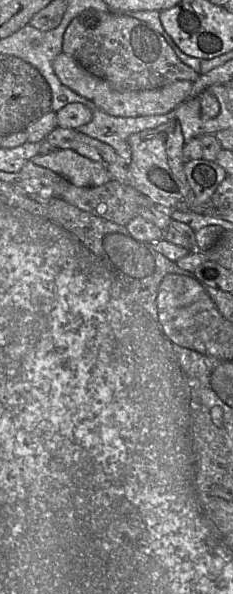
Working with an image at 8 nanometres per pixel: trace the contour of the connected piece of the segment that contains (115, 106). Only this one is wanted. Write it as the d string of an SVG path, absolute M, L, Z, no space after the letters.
M61 52L53 60L53 70L60 82L75 93L92 101L103 112L118 117L162 115L174 110L188 99L192 82L177 80L163 87L142 91L117 91L105 80L91 74L74 58Z

